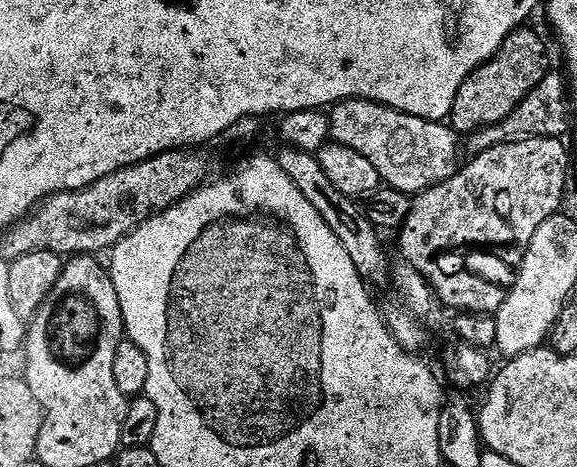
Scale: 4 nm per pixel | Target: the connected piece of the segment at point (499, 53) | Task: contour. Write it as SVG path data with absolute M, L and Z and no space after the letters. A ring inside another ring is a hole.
M517 27L504 36L504 40L495 52L476 66L477 70L462 83L449 105L449 117L452 128L473 129L484 123L529 76L537 69L541 56L545 53L545 45L541 37L530 27Z

